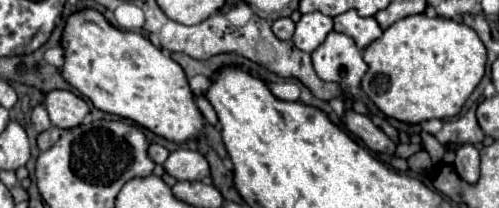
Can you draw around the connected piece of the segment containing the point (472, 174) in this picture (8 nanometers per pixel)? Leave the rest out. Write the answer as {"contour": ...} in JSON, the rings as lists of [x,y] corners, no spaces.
{"contour":[[[462,144],[456,150],[456,160],[454,160],[456,172],[466,180],[466,182],[476,182],[480,176],[480,156],[476,146],[472,144]]]}

